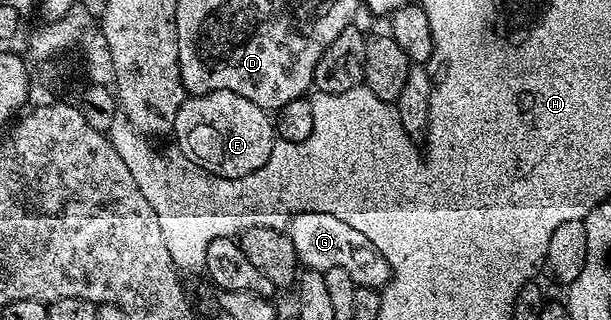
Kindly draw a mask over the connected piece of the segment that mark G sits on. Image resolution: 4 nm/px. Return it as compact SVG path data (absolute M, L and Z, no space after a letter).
M301 211L295 212L291 217L294 218L290 221L288 236L295 256L306 269L325 271L344 267L344 271L348 271L348 275L352 275L355 286L363 289L381 290L390 280L391 272L384 255L380 255L380 251L376 247L372 247L368 235L356 231L356 227L348 227L348 223L344 223L344 219L336 219L336 215L331 213L304 213Z

